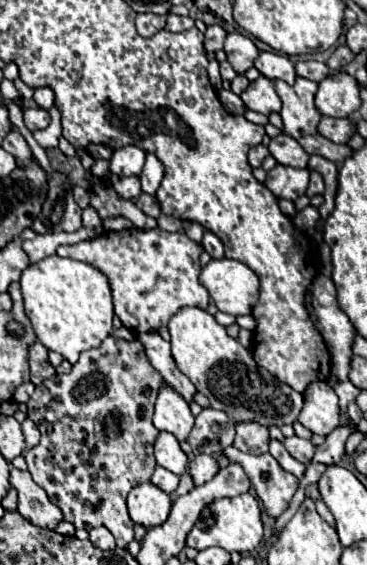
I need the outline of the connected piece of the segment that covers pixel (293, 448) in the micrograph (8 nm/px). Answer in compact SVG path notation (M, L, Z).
M291 436L291 438L285 438L283 444L285 444L287 452L289 452L295 460L299 460L299 462L303 462L303 464L311 464L313 454L315 454L315 446L313 446L309 440L299 438L299 436Z

